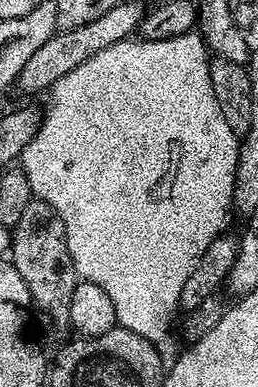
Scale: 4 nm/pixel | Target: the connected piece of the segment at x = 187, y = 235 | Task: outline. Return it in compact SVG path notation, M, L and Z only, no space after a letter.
M189 31L177 37L167 37L157 41L147 39L129 39L114 43L114 47L106 47L106 51L98 51L86 63L74 67L70 75L58 79L50 90L52 106L43 114L34 139L19 155L18 165L23 169L26 179L30 179L30 187L35 200L50 203L54 211L62 219L66 227L66 243L70 251L70 259L74 259L76 276L81 281L98 283L106 295L110 295L110 303L114 303L114 315L119 328L134 331L134 335L142 335L151 345L165 347L172 341L172 324L178 321L180 296L182 287L186 287L186 279L198 267L206 247L210 247L213 239L225 232L224 224L228 221L228 213L233 212L232 196L234 195L234 179L238 167L241 138L236 137L225 116L218 98L211 86L210 50L204 44L199 32Z

